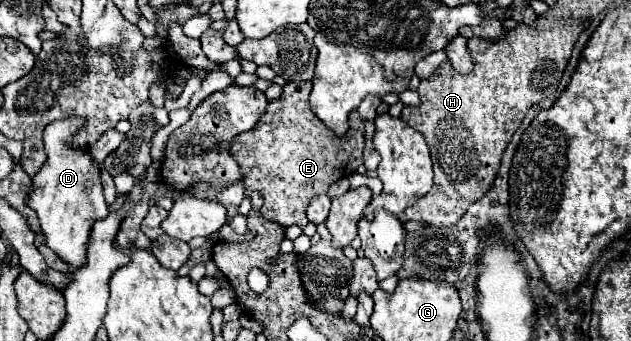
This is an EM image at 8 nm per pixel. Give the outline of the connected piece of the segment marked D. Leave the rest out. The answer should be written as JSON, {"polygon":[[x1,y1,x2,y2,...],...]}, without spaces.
{"polygon":[[63,119,53,121,45,127,45,151,47,163,33,177,33,189,29,193,27,205,37,211,41,231,47,239,47,245,59,255,63,263,69,265,71,271,83,267,87,263,87,243,91,237,93,223,107,217,107,203,101,191,99,167,93,163,87,151,73,151,67,145,67,139,81,129,83,119]]}

